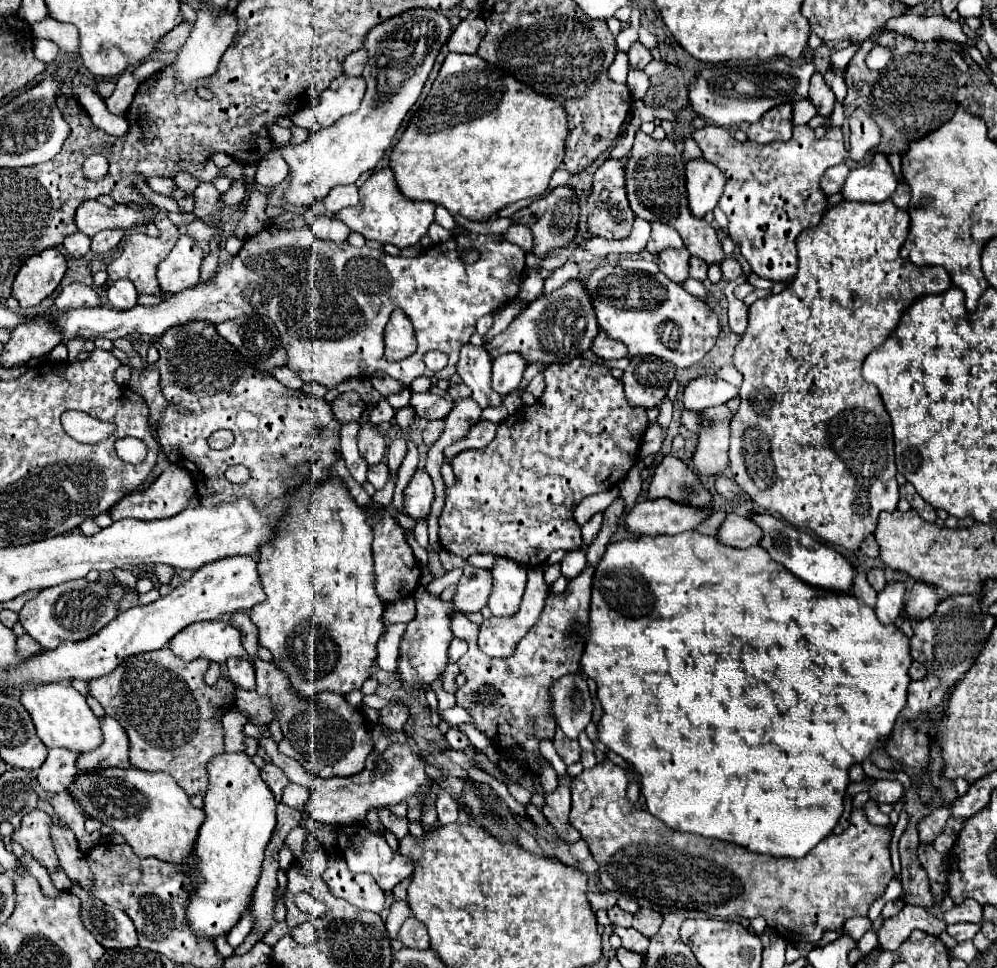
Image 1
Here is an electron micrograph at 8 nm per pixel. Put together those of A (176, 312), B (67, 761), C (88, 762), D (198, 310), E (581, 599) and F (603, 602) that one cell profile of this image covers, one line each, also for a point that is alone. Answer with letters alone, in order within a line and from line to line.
A D
B
C
E
F

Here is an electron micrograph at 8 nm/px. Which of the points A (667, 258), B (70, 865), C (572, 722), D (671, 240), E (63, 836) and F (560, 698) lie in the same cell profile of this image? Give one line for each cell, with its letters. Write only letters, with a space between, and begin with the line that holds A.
A
B E
C F
D

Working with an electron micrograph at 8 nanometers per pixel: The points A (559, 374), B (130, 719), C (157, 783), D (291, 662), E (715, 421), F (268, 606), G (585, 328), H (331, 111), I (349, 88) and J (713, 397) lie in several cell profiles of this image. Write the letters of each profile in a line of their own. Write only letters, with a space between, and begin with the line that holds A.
A
B
C
D F
E
G
H I
J

